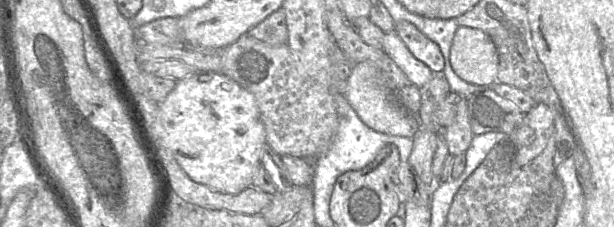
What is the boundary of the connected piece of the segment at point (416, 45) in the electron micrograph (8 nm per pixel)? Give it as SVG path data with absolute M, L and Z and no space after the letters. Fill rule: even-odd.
M408 21L397 22L395 31L417 60L424 63L434 74L443 73L444 58L438 44Z

